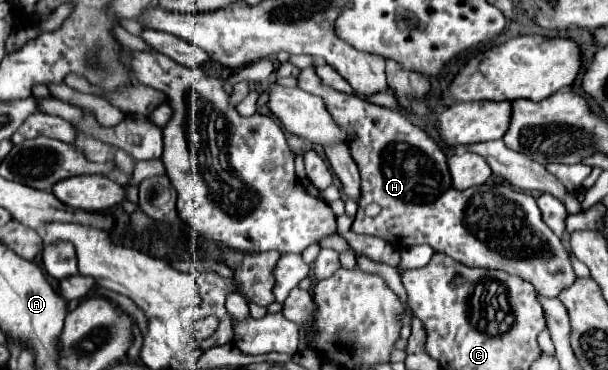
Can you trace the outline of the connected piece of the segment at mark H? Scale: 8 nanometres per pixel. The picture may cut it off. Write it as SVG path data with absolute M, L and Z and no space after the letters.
M314 67L302 69L298 77L300 89L318 95L324 99L330 115L338 125L348 129L348 145L352 159L356 161L362 177L362 197L360 209L352 223L354 233L386 237L396 249L406 249L412 245L430 245L438 253L446 253L452 259L470 265L470 267L484 267L484 269L500 269L512 275L522 277L524 281L536 287L536 293L542 297L558 297L562 289L568 289L574 281L574 269L570 261L570 253L564 243L548 229L548 225L540 217L540 209L536 199L528 193L514 191L506 185L488 185L486 189L466 189L456 191L452 189L450 171L446 165L446 155L440 147L416 125L412 125L404 115L394 109L378 107L360 99L358 95L340 93L320 81Z

